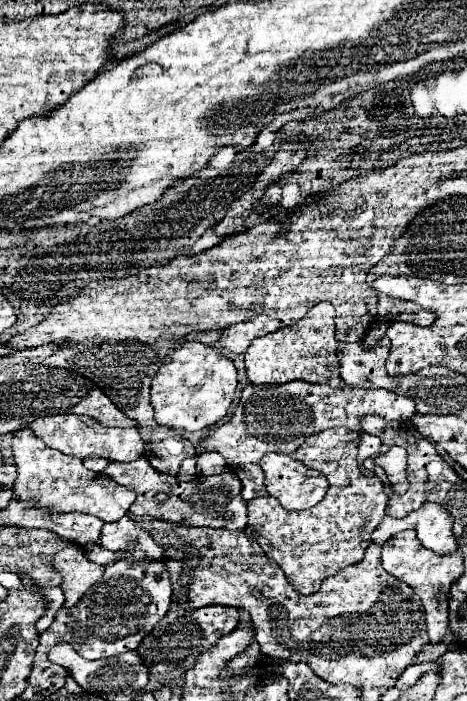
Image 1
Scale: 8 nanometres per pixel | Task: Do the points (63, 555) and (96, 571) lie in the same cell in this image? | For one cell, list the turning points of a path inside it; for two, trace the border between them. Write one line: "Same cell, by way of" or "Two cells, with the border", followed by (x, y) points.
Same cell, by way of (60, 556), (60, 563)

